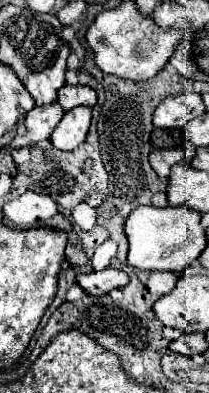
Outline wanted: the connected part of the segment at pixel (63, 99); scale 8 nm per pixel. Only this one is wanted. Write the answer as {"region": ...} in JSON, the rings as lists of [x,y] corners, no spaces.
{"region":[[[65,84],[59,90],[57,100],[63,106],[63,110],[67,112],[75,106],[95,106],[97,104],[97,92],[89,86],[69,86],[69,84]]]}

